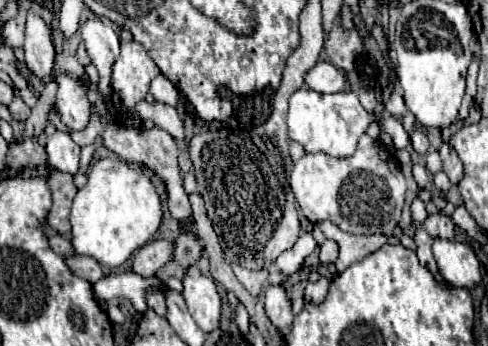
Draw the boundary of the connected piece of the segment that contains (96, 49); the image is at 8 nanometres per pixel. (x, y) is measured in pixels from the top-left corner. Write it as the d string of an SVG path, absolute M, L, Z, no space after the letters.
M90 18L82 26L82 40L86 44L86 52L92 60L92 64L100 72L100 82L98 82L98 98L106 100L112 94L110 88L110 66L118 58L120 44L118 44L118 34L104 24L100 18Z

